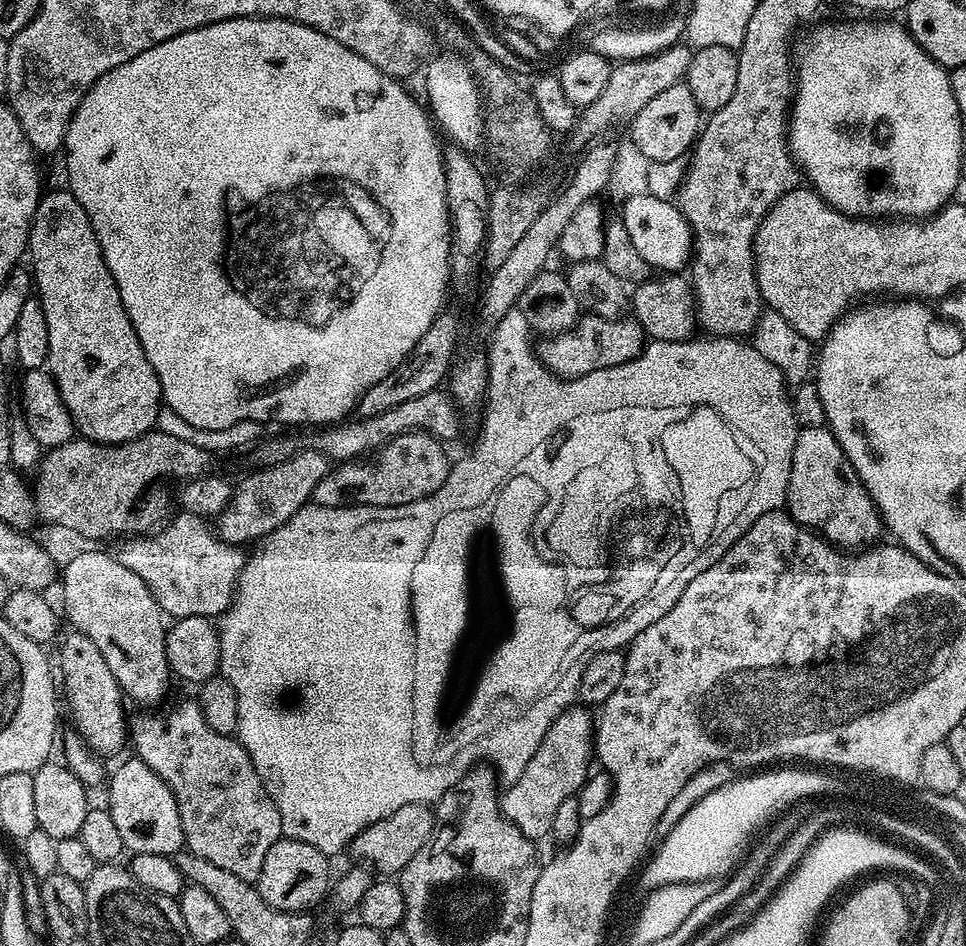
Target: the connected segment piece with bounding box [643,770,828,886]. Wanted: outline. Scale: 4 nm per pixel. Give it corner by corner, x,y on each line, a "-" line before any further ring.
801,771
763,772
766,773
744,776
741,780
733,778
728,784
698,801
670,832
663,852
660,852
655,863
648,868
647,875
644,875
643,885
658,885
665,881
695,884
715,881
715,876
727,877
757,833
767,828
781,812
787,812
789,808
799,805
799,800
823,793
828,787
824,779
803,776

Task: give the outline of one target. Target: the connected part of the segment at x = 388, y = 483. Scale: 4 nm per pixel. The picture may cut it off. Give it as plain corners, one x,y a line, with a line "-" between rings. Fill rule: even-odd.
407,432
386,442
367,458
344,462
333,467
311,494
311,503
318,506
398,506
434,494
444,485
446,463
445,445
428,432

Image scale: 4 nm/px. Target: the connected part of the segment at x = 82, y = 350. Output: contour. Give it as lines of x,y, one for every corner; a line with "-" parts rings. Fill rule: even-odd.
61,190
61,192
45,191
43,195
41,195
38,206
34,210
32,225
28,231
26,256
27,259
32,259
30,271
34,292
42,306
42,314
46,314
46,331
50,334
46,371
51,374
54,382
58,386
58,394
70,414
75,431
79,433
83,439
93,440
99,444
121,444
122,442
130,442
131,440
136,440
142,434
153,431
153,429
156,428
156,419
162,407
160,379
158,378
158,374
154,374
154,366
150,366
150,362
142,350
142,342
138,342
138,334
134,330
134,326
122,306
122,298
118,294
114,278
106,266
98,238
90,226
90,218
86,214
86,210
82,210
82,206
73,198
71,192
67,190

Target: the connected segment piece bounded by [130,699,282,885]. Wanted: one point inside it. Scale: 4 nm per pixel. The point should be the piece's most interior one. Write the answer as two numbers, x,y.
228,818

